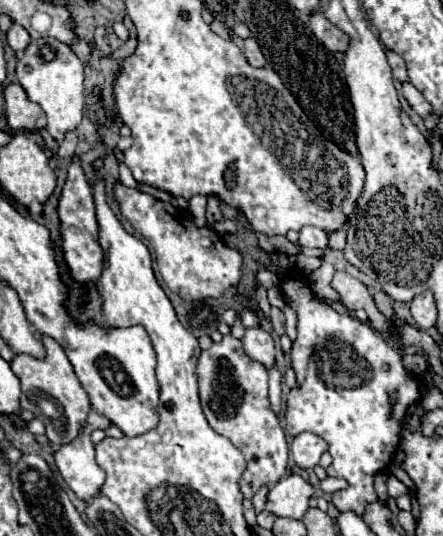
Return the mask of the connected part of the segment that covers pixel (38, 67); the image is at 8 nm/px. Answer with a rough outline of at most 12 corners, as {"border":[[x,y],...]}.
{"border":[[51,37],[17,61],[57,143],[85,111],[83,63]]}

